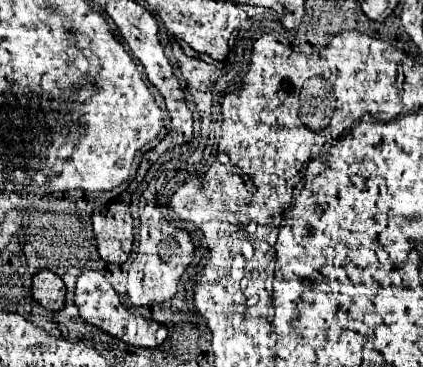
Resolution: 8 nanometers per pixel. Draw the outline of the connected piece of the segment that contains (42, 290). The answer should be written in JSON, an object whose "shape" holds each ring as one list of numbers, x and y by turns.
{"shape":[[40,271,34,275,34,285,32,285,34,299,52,299,52,293,58,293,58,289,62,289,64,295,64,281,56,273]]}

